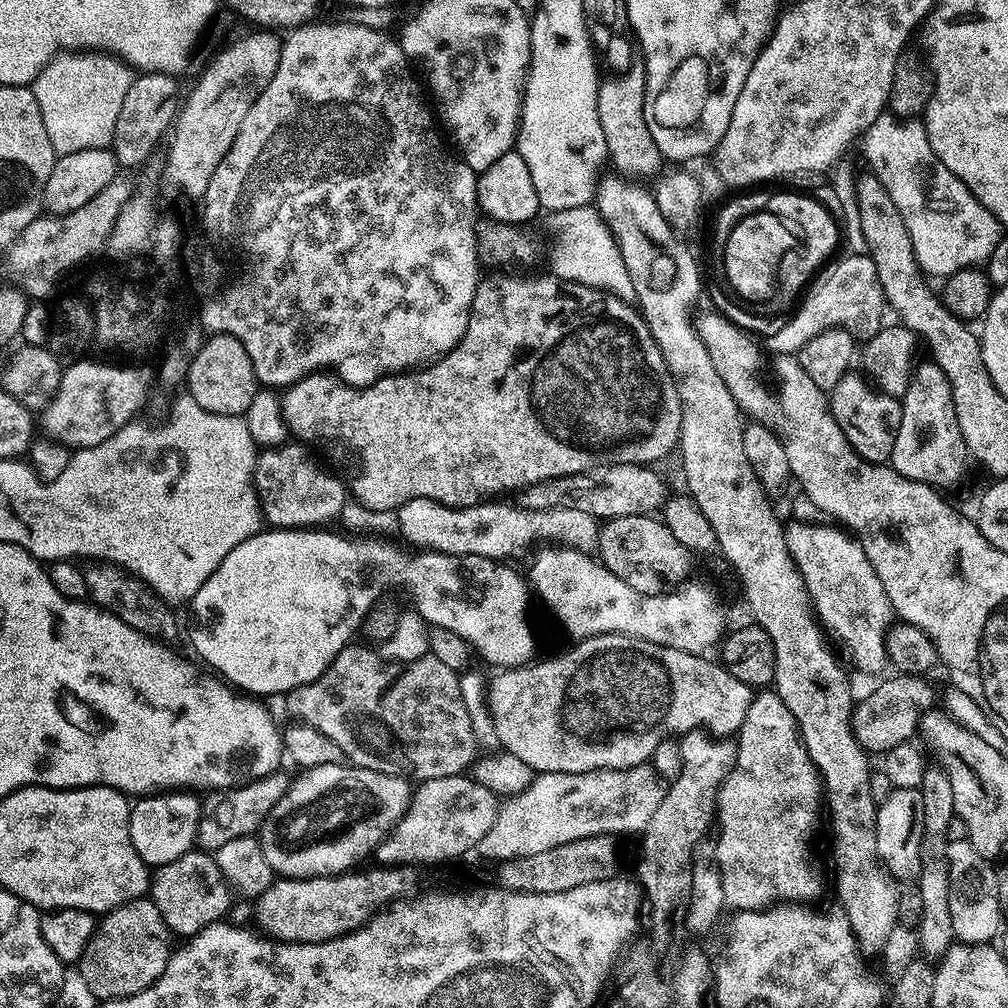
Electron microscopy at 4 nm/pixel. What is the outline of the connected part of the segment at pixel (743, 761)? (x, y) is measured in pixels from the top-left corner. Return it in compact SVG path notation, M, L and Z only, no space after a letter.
M760 690L753 695L750 706L746 710L746 718L742 722L740 731L734 740L734 747L736 750L736 764L731 770L729 770L728 776L724 780L724 784L719 788L719 801L718 801L718 828L720 826L720 832L716 836L716 863L720 865L720 885L722 886L722 894L724 895L724 903L729 909L732 910L763 910L766 908L771 908L777 905L791 904L799 906L808 906L811 905L811 900L816 900L824 892L824 876L820 873L820 868L816 865L816 860L812 857L812 835L816 832L816 823L820 820L820 806L822 810L822 801L825 799L826 791L825 786L822 783L820 773L816 771L816 764L810 758L810 754L806 750L804 741L800 739L800 734L796 726L796 719L794 714L790 714L790 710L786 710L786 702L782 702L782 698L775 690Z

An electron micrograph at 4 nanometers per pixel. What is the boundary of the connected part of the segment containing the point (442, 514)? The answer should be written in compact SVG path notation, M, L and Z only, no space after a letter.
M414 498L403 506L395 509L396 524L400 532L415 547L420 550L445 552L451 556L485 556L491 560L507 561L508 556L516 552L516 548L528 548L539 540L546 541L552 546L563 546L575 550L592 550L598 544L598 520L590 514L582 514L582 510L566 510L555 508L554 510L530 510L520 507L519 503L512 504L488 504L481 502L470 508L447 508L445 504L439 504L437 500L426 498Z

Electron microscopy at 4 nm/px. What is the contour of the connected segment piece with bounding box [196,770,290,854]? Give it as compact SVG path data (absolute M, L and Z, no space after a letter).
M277 770L259 780L251 780L249 784L241 784L239 788L222 788L212 790L203 797L200 806L200 821L196 831L196 844L203 851L215 854L219 848L226 846L233 838L242 838L259 833L260 825L264 823L270 810L286 794L290 783L289 777L283 776L283 771Z

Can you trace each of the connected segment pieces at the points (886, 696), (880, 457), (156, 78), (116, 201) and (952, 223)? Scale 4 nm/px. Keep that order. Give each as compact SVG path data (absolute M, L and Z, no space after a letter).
M893 674L884 680L864 701L857 703L852 710L852 732L857 742L869 754L885 754L899 744L907 744L917 735L920 717L935 704L934 690L919 675Z
M855 374L843 376L838 386L832 388L830 393L832 413L842 434L846 434L852 449L869 464L883 464L892 458L894 438L898 434L902 418L901 401L897 397L886 395L879 387L873 386L863 375L861 376Z
M146 72L137 75L132 81L126 99L122 101L122 110L118 113L118 123L114 126L114 138L110 151L116 155L117 165L121 169L136 168L152 156L152 151L164 135L169 135L175 125L176 117L182 107L182 92L177 77L167 76L164 72Z
M119 179L112 180L110 186L102 190L102 194L94 194L94 198L86 202L86 206L78 206L78 210L59 214L41 214L34 222L30 222L30 226L26 226L26 230L22 230L22 234L18 234L18 238L8 248L8 251L3 253L4 268L8 271L9 278L12 279L9 281L29 298L48 298L44 296L50 295L55 290L56 283L59 282L63 272L68 272L75 264L90 259L99 248L103 249L107 245L108 237L114 230L114 222L129 198L127 191L120 192L120 183Z
M885 114L879 121L864 131L862 145L864 156L868 159L871 175L876 176L882 186L886 186L886 194L894 198L894 206L898 206L898 214L902 214L902 222L906 222L906 230L910 230L910 242L914 242L914 254L918 258L920 268L929 277L947 278L963 268L974 268L983 265L994 254L994 246L998 246L1002 229L1000 224L974 198L974 194L963 182L934 154L928 141L928 135L920 122L894 122L891 115Z

